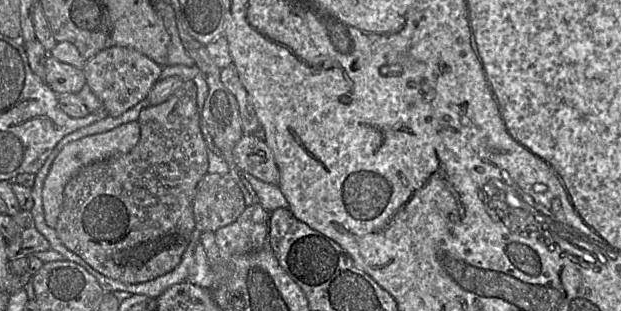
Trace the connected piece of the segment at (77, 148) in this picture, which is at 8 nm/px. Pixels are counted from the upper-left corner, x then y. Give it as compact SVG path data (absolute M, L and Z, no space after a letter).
M133 121L122 124L111 131L86 136L65 145L55 158L43 184L42 201L47 225L52 228L56 227L62 209L64 188L78 171L89 164L127 154L138 144L140 135L140 125L137 121Z

